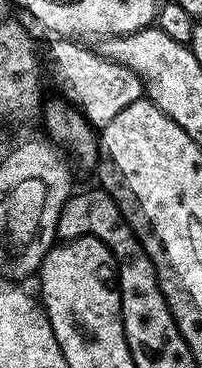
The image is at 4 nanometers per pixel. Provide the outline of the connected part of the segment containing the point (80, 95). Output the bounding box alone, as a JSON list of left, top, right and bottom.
[53,42,143,126]

